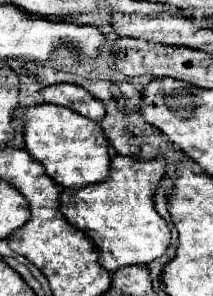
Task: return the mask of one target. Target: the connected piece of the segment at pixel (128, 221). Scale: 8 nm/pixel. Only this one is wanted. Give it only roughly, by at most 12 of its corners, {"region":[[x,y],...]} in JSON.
{"region":[[115,156],[61,212],[107,272],[161,258],[165,156]]}

